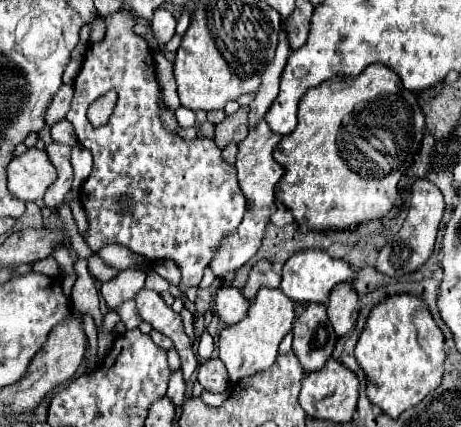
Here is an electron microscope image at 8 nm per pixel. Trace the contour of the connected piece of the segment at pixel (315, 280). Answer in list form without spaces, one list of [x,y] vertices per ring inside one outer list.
[[[304,249],[294,253],[282,269],[282,283],[280,289],[286,291],[286,295],[290,295],[290,299],[294,299],[296,303],[326,303],[330,289],[338,283],[350,283],[356,279],[356,271],[352,269],[352,265],[344,259],[334,259],[330,257],[326,251],[322,249]]]

